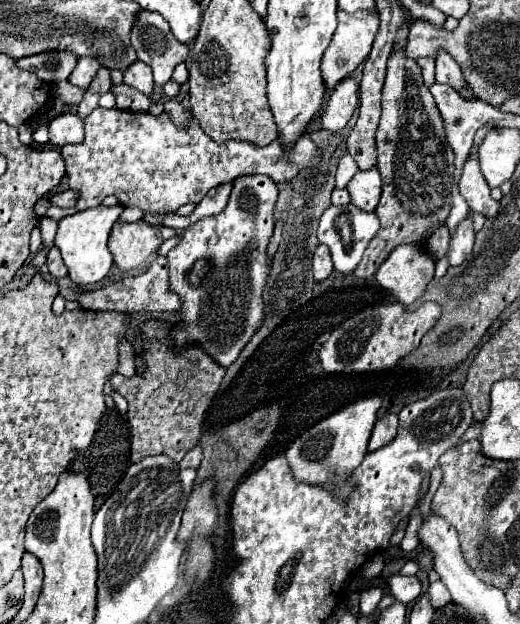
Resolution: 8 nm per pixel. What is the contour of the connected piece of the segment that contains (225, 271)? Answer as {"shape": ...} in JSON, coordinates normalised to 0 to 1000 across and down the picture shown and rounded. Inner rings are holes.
{"shape":[[[469,280],[469,284],[450,287],[446,293],[450,293],[450,300],[446,300],[446,313],[442,313],[435,335],[423,345],[412,345],[408,351],[388,351],[388,354],[373,357],[365,367],[358,367],[346,393],[323,405],[327,460],[346,473],[350,486],[354,486],[346,495],[354,518],[335,534],[335,546],[342,553],[350,553],[358,546],[388,550],[396,566],[404,566],[408,575],[415,575],[415,582],[423,582],[431,588],[438,588],[442,582],[454,579],[465,556],[481,546],[485,534],[500,524],[500,518],[508,511],[504,463],[508,463],[508,454],[512,454],[512,444],[519,434],[512,428],[512,396],[515,396],[515,386],[527,370],[523,341],[527,341],[527,329],[531,329],[531,316],[535,316],[531,293],[512,280]],[[377,415],[400,415],[412,425],[412,431],[408,431],[404,444],[396,447],[396,454],[369,463],[358,454],[358,438],[365,434],[365,428],[373,425]]]}

